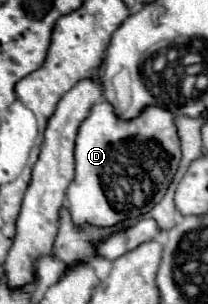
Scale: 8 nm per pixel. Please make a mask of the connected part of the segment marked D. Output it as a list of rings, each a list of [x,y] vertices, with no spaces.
[[[108,101],[92,107],[76,137],[76,177],[68,187],[74,225],[112,227],[146,215],[166,193],[180,163],[174,117],[166,109],[144,109],[134,121],[114,117]]]

